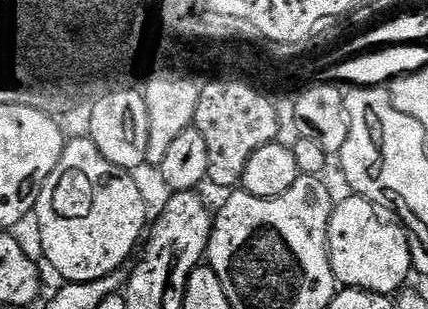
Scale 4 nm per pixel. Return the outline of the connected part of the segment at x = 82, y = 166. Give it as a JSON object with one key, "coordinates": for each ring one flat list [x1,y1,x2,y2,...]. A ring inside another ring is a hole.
{"coordinates":[[67,139,66,149,60,154,60,162,56,162,56,170,52,170,48,182,44,182,42,192,38,195,36,209,38,240,42,243,42,252,47,262,63,276,63,281,75,284,111,276,123,267,121,264,133,254,134,247,136,252,147,231,148,220,146,224,146,196,141,186,130,176,133,175,127,169,117,168,108,162,93,140]]}

